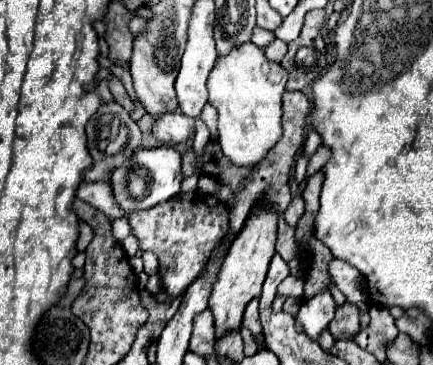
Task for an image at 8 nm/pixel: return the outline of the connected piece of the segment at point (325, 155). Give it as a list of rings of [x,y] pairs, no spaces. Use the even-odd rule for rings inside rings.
[[[321,146],[317,152],[311,157],[307,167],[306,177],[303,180],[303,185],[306,185],[307,179],[315,174],[317,171],[321,170],[322,167],[327,163],[331,158],[332,152],[326,146]]]

